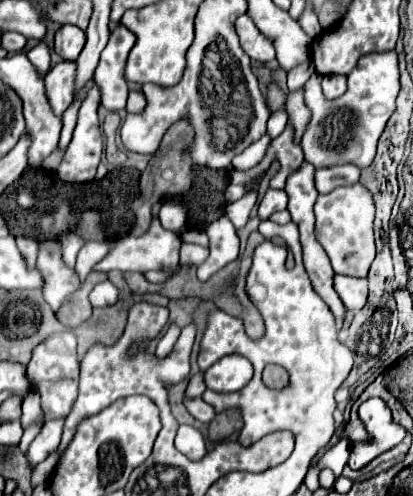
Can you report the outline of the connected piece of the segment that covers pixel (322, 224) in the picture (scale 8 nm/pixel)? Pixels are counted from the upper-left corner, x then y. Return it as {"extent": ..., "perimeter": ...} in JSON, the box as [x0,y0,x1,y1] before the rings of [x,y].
{"extent":[314,184,376,278],"perimeter":[[[360,184],[334,188],[330,194],[318,196],[314,204],[314,214],[316,214],[316,238],[324,252],[328,254],[334,272],[366,278],[376,254],[372,232],[374,222],[372,194]]]}

